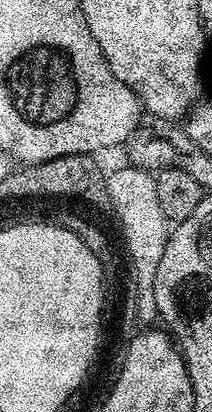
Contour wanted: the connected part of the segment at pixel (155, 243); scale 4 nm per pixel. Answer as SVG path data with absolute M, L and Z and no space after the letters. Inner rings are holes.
M135 167L131 172L118 173L110 181L110 193L113 194L118 212L121 213L126 226L126 236L130 241L130 249L137 265L137 282L139 284L139 309L136 317L143 326L155 324L158 312L156 311L156 295L154 294L154 280L156 267L160 258L164 256L164 247L169 237L171 226L162 225L165 216L160 207L160 195L153 172Z

